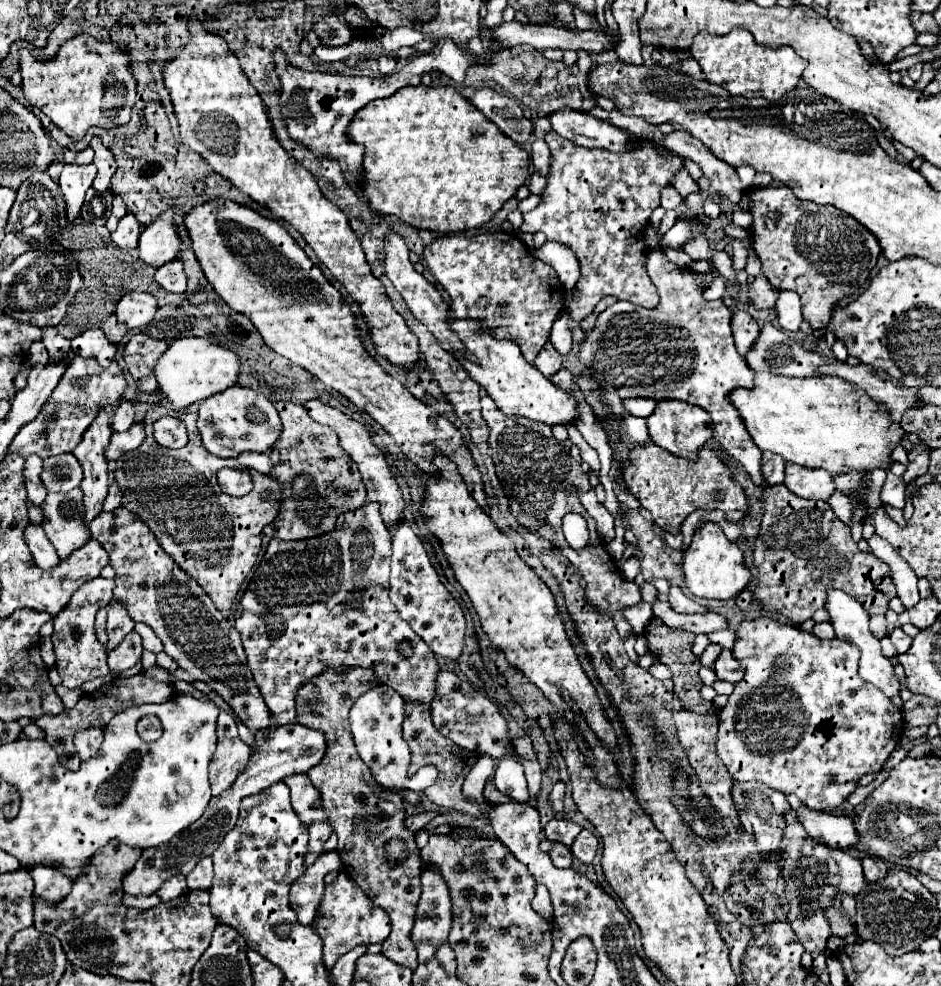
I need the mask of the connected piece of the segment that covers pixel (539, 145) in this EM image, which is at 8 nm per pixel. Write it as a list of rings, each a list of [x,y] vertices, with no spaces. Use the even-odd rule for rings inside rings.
[[[535,140],[533,148],[531,148],[531,162],[533,162],[533,170],[537,174],[541,174],[543,178],[549,176],[549,164],[551,164],[551,154],[549,148],[543,140]]]

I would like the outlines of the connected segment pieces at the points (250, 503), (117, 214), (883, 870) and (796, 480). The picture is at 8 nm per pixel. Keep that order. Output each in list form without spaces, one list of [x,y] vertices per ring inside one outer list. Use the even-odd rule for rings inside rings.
[[[153,408],[147,412],[145,416],[145,432],[147,438],[141,444],[141,448],[127,452],[125,456],[121,456],[115,464],[115,480],[123,492],[123,506],[127,506],[131,512],[135,512],[155,534],[157,542],[161,544],[161,548],[193,578],[197,580],[197,584],[207,592],[207,596],[213,600],[215,608],[229,618],[233,614],[233,602],[237,598],[237,594],[241,592],[241,584],[247,578],[247,572],[253,568],[257,554],[261,550],[261,530],[265,524],[269,524],[275,516],[277,516],[277,508],[279,508],[279,498],[281,498],[281,484],[265,474],[259,474],[255,470],[249,470],[251,480],[253,480],[253,490],[241,498],[237,496],[229,496],[221,490],[221,486],[217,484],[217,472],[225,466],[229,466],[229,460],[217,458],[213,454],[209,454],[203,446],[203,440],[197,432],[195,426],[197,414],[187,414],[187,412],[177,412],[177,410],[169,410],[169,408]],[[163,416],[173,416],[179,418],[181,422],[187,424],[187,432],[189,432],[189,442],[179,448],[179,450],[171,450],[165,448],[161,444],[157,444],[157,440],[153,438],[153,424],[163,418]]]
[[[113,196],[113,208],[111,208],[111,216],[107,220],[107,228],[113,232],[117,228],[117,222],[119,218],[123,218],[127,214],[127,208],[125,208],[125,202],[121,196]]]
[[[865,856],[861,862],[863,862],[865,878],[867,878],[869,882],[877,882],[877,880],[885,878],[885,874],[887,874],[887,866],[885,866],[883,862],[873,860],[873,858],[869,858],[869,856]]]
[[[787,462],[783,484],[793,494],[797,494],[801,498],[811,498],[811,500],[827,500],[835,490],[833,476],[829,472],[803,468],[803,466],[791,464],[791,462]]]

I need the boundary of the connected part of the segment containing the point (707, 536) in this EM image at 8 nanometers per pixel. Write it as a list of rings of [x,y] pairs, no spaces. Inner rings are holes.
[[[715,522],[701,524],[691,544],[683,550],[683,582],[689,588],[691,594],[699,598],[717,598],[717,600],[729,600],[735,598],[749,582],[751,572],[743,564],[743,552],[735,542],[729,542]]]

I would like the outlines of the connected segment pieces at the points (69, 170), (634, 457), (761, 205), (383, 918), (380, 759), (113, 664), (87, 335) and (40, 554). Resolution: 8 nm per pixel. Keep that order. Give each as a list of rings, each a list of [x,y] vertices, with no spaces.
[[[93,162],[85,164],[85,166],[65,164],[65,168],[59,176],[59,188],[67,202],[67,218],[69,220],[75,220],[81,214],[85,192],[91,186],[95,174],[97,174],[97,166]]]
[[[647,442],[635,444],[625,460],[623,480],[639,504],[651,514],[653,522],[665,532],[677,532],[681,522],[693,510],[723,510],[729,522],[739,522],[747,512],[747,496],[733,480],[729,468],[709,448],[699,450],[697,460],[685,460],[665,452],[661,446]]]
[[[773,180],[769,186],[751,188],[749,192],[751,192],[749,212],[753,216],[751,244],[763,264],[763,274],[767,276],[773,288],[793,290],[801,296],[803,318],[809,320],[813,330],[825,328],[831,318],[831,308],[835,306],[835,302],[853,294],[859,284],[869,280],[869,272],[875,266],[877,256],[881,252],[877,238],[865,226],[861,226],[861,222],[837,210],[835,206],[819,206],[813,202],[799,200],[797,196],[793,196],[791,188],[785,186],[783,182]]]
[[[345,872],[339,874],[339,878],[325,888],[325,896],[321,900],[319,912],[313,920],[313,924],[317,924],[317,932],[321,932],[321,940],[323,940],[323,960],[325,960],[325,968],[331,968],[335,964],[335,960],[353,950],[359,944],[377,944],[383,942],[389,936],[389,916],[375,906],[357,884],[353,884],[353,880],[349,880],[349,876],[345,876]]]
[[[379,684],[369,692],[361,694],[349,712],[351,732],[359,750],[361,760],[371,768],[377,782],[387,788],[409,788],[407,766],[409,766],[409,748],[401,738],[403,724],[403,700],[387,684]]]
[[[129,632],[123,642],[109,652],[109,668],[111,674],[119,674],[121,670],[133,668],[141,658],[141,636],[137,632]]]
[[[89,328],[71,340],[71,348],[79,356],[93,356],[101,366],[109,366],[115,358],[117,346],[107,340],[101,328]]]
[[[27,526],[25,530],[25,540],[27,540],[27,546],[35,558],[35,564],[49,572],[53,570],[57,564],[59,564],[59,556],[53,548],[53,544],[47,540],[45,532],[41,528],[35,528],[35,526]]]

